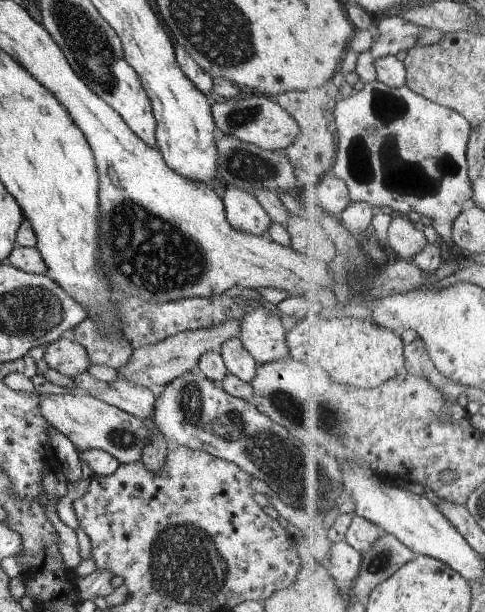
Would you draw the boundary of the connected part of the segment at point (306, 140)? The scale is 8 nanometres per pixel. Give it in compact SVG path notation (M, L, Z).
M338 82L328 83L320 87L318 90L309 88L303 91L286 91L276 97L277 105L290 115L291 119L298 125L299 133L294 137L294 141L288 145L282 152L292 163L293 169L298 169L302 173L308 173L308 177L316 177L317 175L329 174L334 168L336 157L336 143L334 143L334 135L330 133L328 125L328 109L334 103L341 85Z

